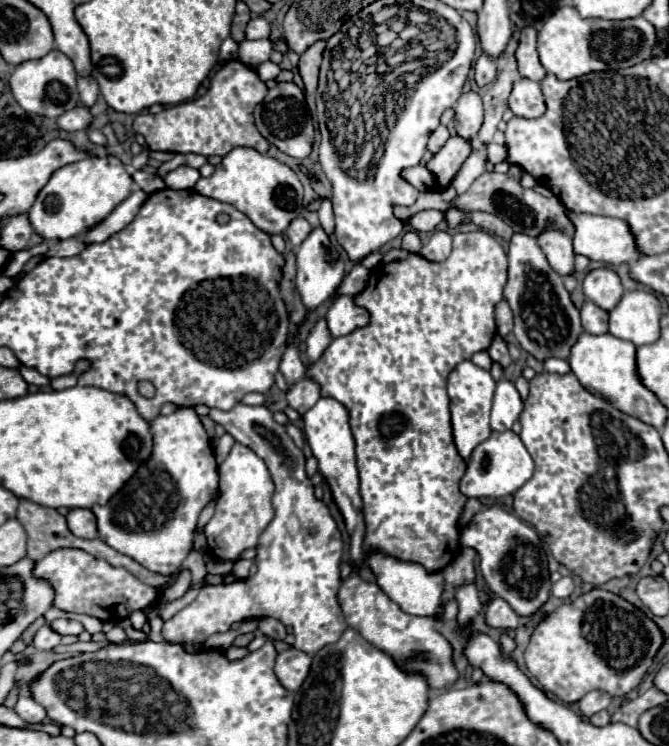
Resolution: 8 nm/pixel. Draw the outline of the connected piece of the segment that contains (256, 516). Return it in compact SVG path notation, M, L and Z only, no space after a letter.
M235 443L227 459L221 463L219 477L221 477L219 479L221 497L219 503L215 505L213 517L205 525L205 537L213 557L239 559L239 553L257 545L259 535L271 523L275 515L271 507L271 497L275 493L275 487L263 459L241 443Z

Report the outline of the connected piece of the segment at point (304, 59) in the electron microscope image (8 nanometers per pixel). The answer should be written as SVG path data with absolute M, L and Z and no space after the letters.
M317 41L301 55L301 61L299 61L299 73L303 77L305 91L309 95L315 95L315 91L317 91L317 77L319 77L319 65L321 65L323 49L325 49L325 41Z

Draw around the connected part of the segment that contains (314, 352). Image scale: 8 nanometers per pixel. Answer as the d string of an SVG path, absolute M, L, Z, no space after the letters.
M317 319L315 327L309 331L307 337L307 357L309 361L319 361L319 357L323 355L323 351L329 347L329 343L333 341L327 321L325 319Z

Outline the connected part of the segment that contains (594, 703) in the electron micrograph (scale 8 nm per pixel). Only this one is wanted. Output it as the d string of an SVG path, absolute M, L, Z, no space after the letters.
M591 691L577 705L579 705L579 713L583 717L591 717L593 713L607 709L609 703L611 703L611 697L605 691Z

